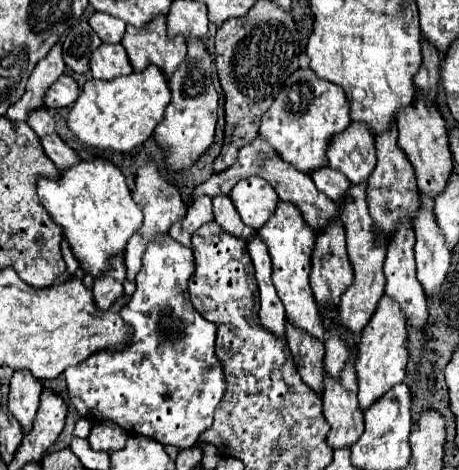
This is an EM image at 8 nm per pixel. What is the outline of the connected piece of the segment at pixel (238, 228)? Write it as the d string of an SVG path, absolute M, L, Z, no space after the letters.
M214 196L212 204L214 204L214 220L216 220L216 224L220 224L226 232L232 232L234 236L242 236L242 238L252 236L254 230L248 228L240 220L230 196Z

